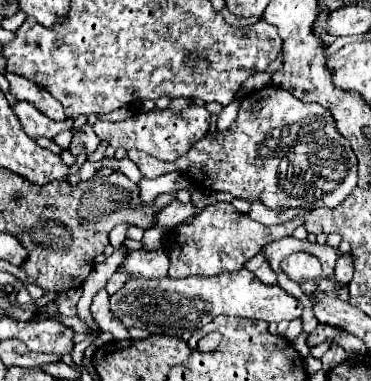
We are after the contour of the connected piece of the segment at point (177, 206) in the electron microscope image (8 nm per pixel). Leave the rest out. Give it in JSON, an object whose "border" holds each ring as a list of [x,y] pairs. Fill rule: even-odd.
{"border":[[[171,201],[169,205],[165,205],[165,207],[155,215],[155,223],[157,223],[159,227],[173,229],[173,227],[177,227],[179,223],[187,221],[193,213],[195,213],[193,203],[183,205],[183,203],[179,203],[179,201]]]}

